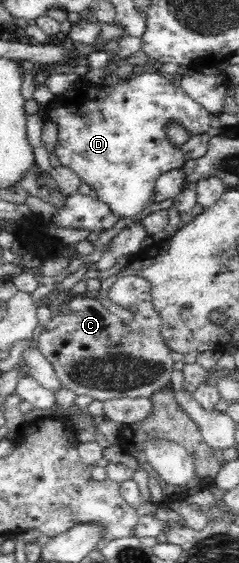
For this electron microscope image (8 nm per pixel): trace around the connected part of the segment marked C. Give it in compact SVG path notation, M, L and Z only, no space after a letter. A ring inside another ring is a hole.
M125 275L109 287L107 296L111 302L134 313L131 322L123 322L113 315L97 298L89 298L85 294L72 294L65 307L73 313L51 315L49 325L35 335L38 349L54 367L61 385L77 395L89 395L103 402L120 397L150 398L156 391L170 385L171 373L175 371L175 361L171 356L172 351L166 346L166 341L161 339L161 335L157 335L157 323L161 321L157 319L157 310L153 311L153 303L149 303L149 285L141 276Z

